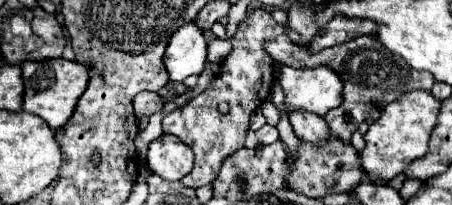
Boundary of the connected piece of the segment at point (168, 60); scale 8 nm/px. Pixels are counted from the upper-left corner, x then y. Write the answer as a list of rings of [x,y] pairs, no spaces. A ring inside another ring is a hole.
[[[193,24],[181,26],[169,40],[163,56],[169,80],[183,82],[191,74],[201,74],[207,60],[207,40]]]

